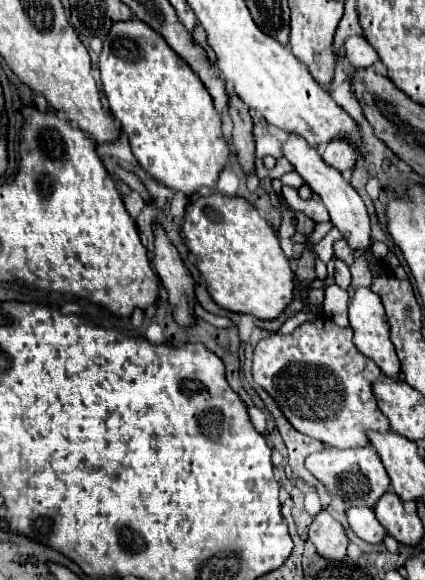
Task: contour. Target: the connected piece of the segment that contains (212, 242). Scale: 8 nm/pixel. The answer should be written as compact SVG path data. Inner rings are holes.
M209 194L189 202L187 214L183 218L183 236L187 238L189 252L195 254L195 264L203 278L207 280L209 294L221 308L239 314L251 314L259 320L275 320L279 318L289 302L293 300L293 278L289 258L283 254L279 246L279 238L275 236L271 224L245 200L245 198L229 198L223 194Z

